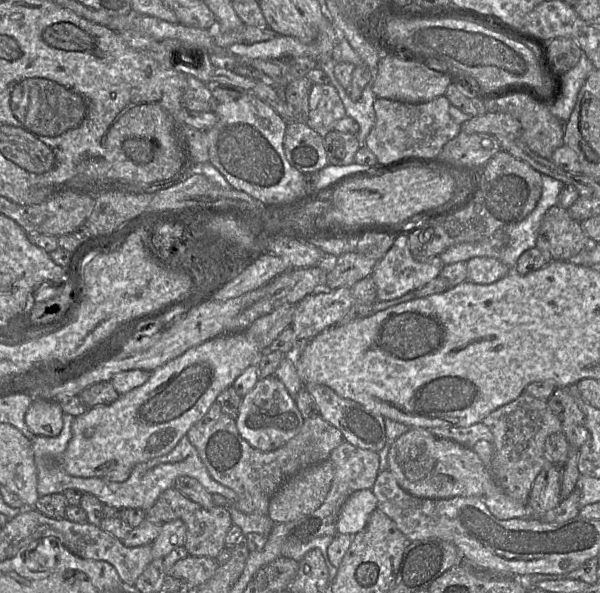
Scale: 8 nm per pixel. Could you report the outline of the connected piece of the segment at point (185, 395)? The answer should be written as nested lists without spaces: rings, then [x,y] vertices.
[[[245,332],[222,334],[192,347],[179,357],[155,369],[141,386],[120,395],[111,404],[97,405],[72,423],[72,438],[62,454],[64,470],[75,477],[106,477],[117,468],[133,468],[139,463],[171,452],[189,429],[198,422],[216,401],[217,396],[232,386],[235,379],[250,365],[257,365],[261,351]]]

